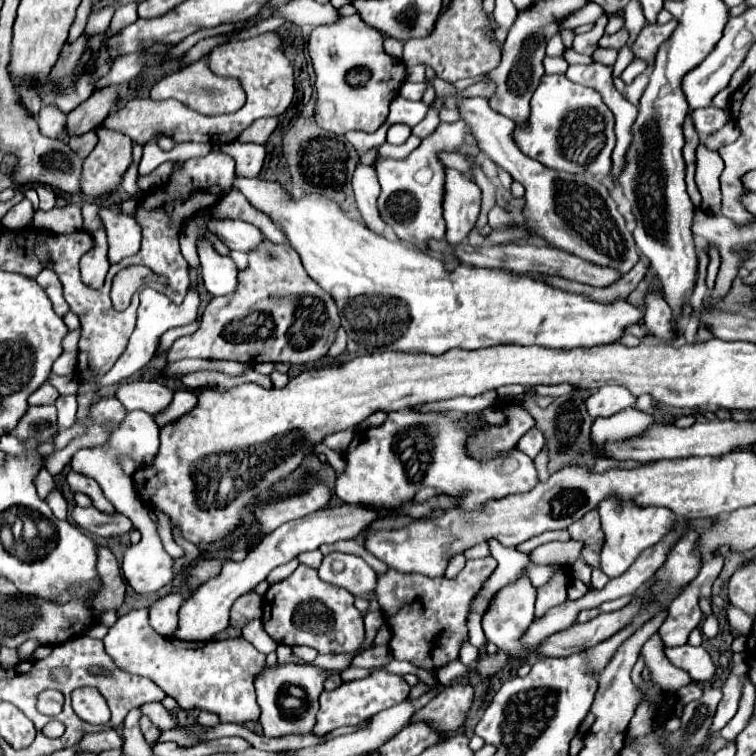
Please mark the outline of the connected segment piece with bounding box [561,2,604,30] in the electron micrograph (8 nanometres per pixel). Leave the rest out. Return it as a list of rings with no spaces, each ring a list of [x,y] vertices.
[[[590,2],[577,10],[577,12],[573,12],[573,14],[563,18],[561,20],[561,30],[567,28],[574,29],[585,24],[595,23],[602,14],[604,14],[602,7],[594,2]]]

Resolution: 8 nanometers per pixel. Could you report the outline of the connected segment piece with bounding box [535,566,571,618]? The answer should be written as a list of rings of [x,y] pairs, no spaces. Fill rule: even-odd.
[[[561,566],[561,574],[553,574],[551,582],[537,588],[537,602],[535,602],[535,618],[541,618],[549,608],[567,602],[567,586],[571,582],[569,568]]]

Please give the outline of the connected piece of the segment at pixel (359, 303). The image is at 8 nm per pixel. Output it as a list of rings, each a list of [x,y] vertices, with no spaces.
[[[235,178],[235,188],[239,188],[253,208],[271,216],[275,224],[281,226],[291,246],[299,252],[307,274],[335,300],[341,316],[341,326],[347,336],[355,340],[367,352],[381,350],[401,350],[401,352],[427,352],[443,354],[451,348],[487,348],[497,344],[519,344],[519,346],[545,346],[545,348],[593,348],[601,344],[619,342],[623,328],[627,324],[639,322],[645,308],[631,306],[627,300],[613,304],[599,304],[581,294],[571,294],[557,290],[545,282],[537,282],[525,276],[459,266],[455,272],[447,272],[443,260],[413,248],[407,248],[401,240],[387,240],[375,234],[359,222],[333,200],[307,194],[301,200],[293,200],[285,186],[261,178]]]

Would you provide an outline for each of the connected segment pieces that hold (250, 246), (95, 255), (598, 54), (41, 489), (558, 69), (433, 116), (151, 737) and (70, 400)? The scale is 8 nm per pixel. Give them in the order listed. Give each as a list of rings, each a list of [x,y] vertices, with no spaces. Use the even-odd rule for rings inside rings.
[[[211,220],[209,228],[231,250],[239,250],[245,254],[253,252],[261,242],[265,242],[265,236],[261,234],[261,230],[241,220]]]
[[[105,228],[97,230],[93,234],[97,246],[87,252],[83,258],[81,258],[81,278],[87,286],[91,288],[101,288],[103,282],[105,282],[105,276],[107,276],[107,270],[109,270],[109,258],[107,258],[107,234],[105,234]]]
[[[599,48],[599,50],[595,50],[595,54],[591,58],[593,58],[593,62],[613,66],[615,60],[617,60],[617,54],[619,54],[619,50],[603,50],[603,48]]]
[[[43,468],[43,470],[39,472],[37,480],[35,480],[35,486],[37,486],[37,494],[45,500],[45,498],[49,496],[49,492],[55,490],[55,480],[53,480],[53,476]]]
[[[545,56],[543,58],[543,68],[547,74],[565,74],[567,70],[567,62],[559,56],[559,58],[551,58],[551,56]]]
[[[429,108],[427,116],[413,128],[413,134],[415,134],[417,138],[427,138],[429,134],[433,134],[433,130],[435,130],[439,124],[441,124],[441,120],[439,120],[439,110],[437,110],[437,108]]]
[[[141,718],[141,730],[143,730],[143,734],[145,734],[145,740],[149,742],[149,744],[153,744],[157,738],[159,738],[159,734],[161,734],[161,730],[157,730],[157,726],[153,726],[151,722],[149,722],[149,718]]]
[[[59,396],[55,402],[57,408],[57,421],[59,430],[71,428],[75,424],[75,412],[77,412],[77,400],[75,396]]]

